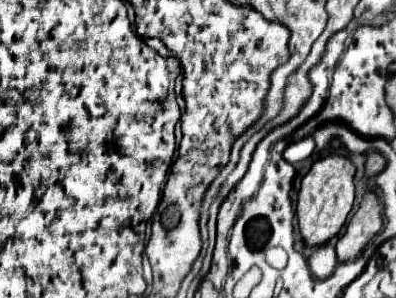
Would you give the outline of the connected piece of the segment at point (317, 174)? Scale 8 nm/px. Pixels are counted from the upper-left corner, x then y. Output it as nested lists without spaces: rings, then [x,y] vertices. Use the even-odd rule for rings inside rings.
[[[328,154],[316,160],[310,172],[302,178],[296,216],[300,224],[300,234],[308,246],[328,242],[344,226],[346,216],[354,206],[354,174],[356,174],[356,166],[350,162],[350,158],[340,154]]]

